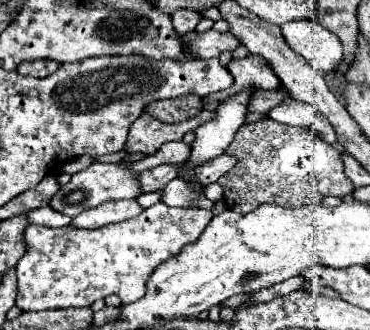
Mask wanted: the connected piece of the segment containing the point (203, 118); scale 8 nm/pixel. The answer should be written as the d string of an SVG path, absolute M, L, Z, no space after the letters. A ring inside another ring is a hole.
M203 109L195 119L189 119L189 121L183 121L183 123L163 123L163 121L157 121L155 117L143 113L129 129L129 137L127 137L127 143L125 143L125 149L129 153L147 153L147 155L153 155L161 149L163 143L169 143L169 141L181 141L183 135L187 131L195 131L199 125L207 123L215 119L215 111L209 111L209 109Z

